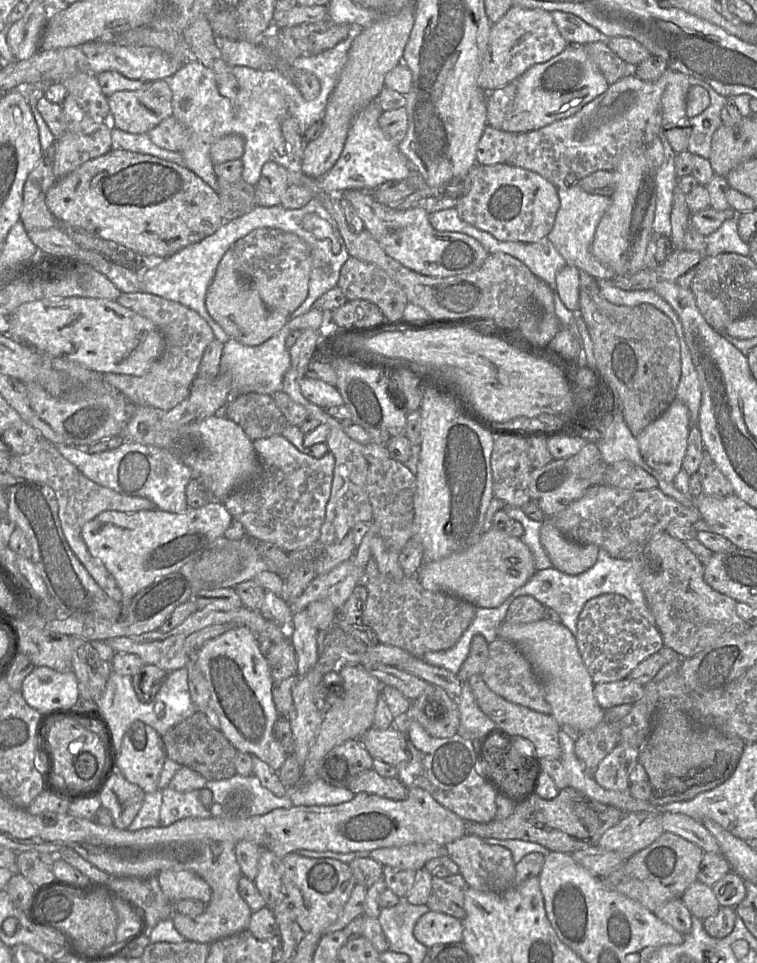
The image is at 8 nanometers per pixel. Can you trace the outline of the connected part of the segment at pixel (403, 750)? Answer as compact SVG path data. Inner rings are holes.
M372 726L359 741L373 758L378 758L394 767L407 758L406 737L394 726L384 730Z

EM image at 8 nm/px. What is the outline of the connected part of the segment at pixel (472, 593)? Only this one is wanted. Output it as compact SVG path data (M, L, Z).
M491 529L482 533L477 542L467 550L437 561L423 563L415 577L428 591L453 595L476 608L497 608L507 601L515 590L525 585L536 571L533 555L520 538L512 537L503 530Z

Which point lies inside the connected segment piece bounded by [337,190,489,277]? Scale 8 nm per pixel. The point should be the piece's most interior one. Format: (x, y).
(407, 236)

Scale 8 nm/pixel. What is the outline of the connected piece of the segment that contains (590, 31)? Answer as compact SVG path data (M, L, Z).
M560 10L550 13L560 34L568 44L586 44L605 39L598 29L573 13Z

